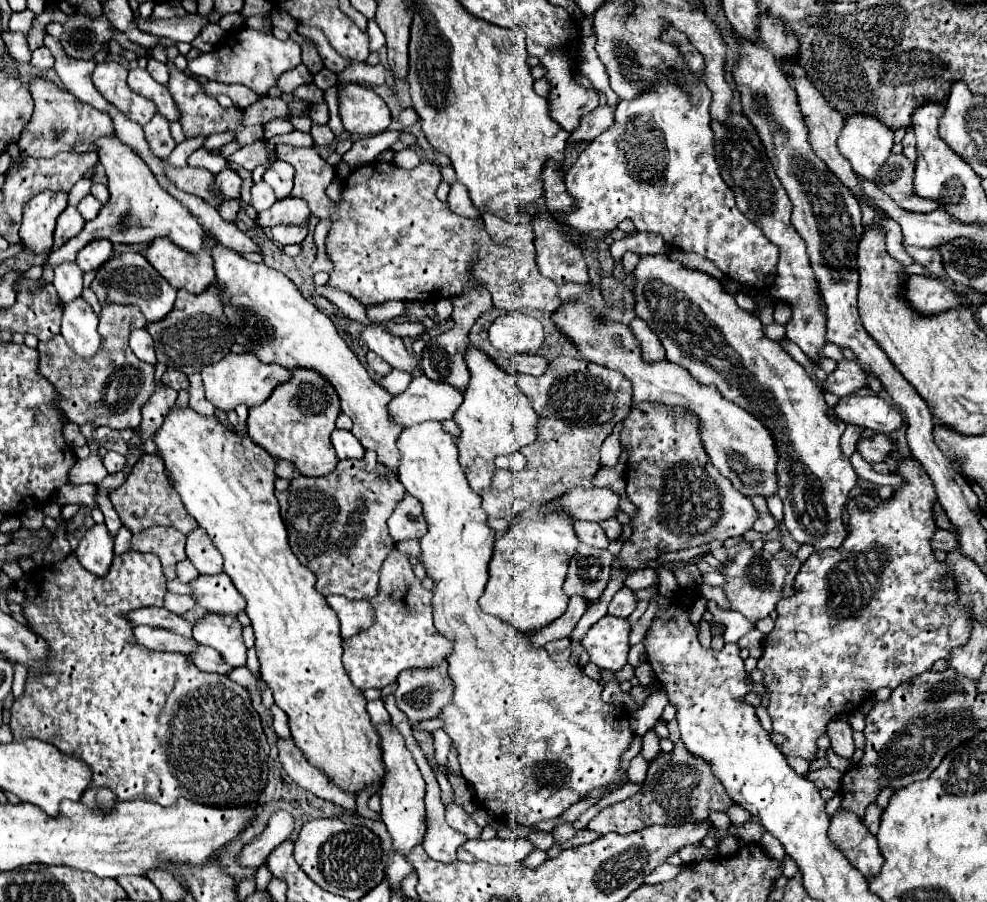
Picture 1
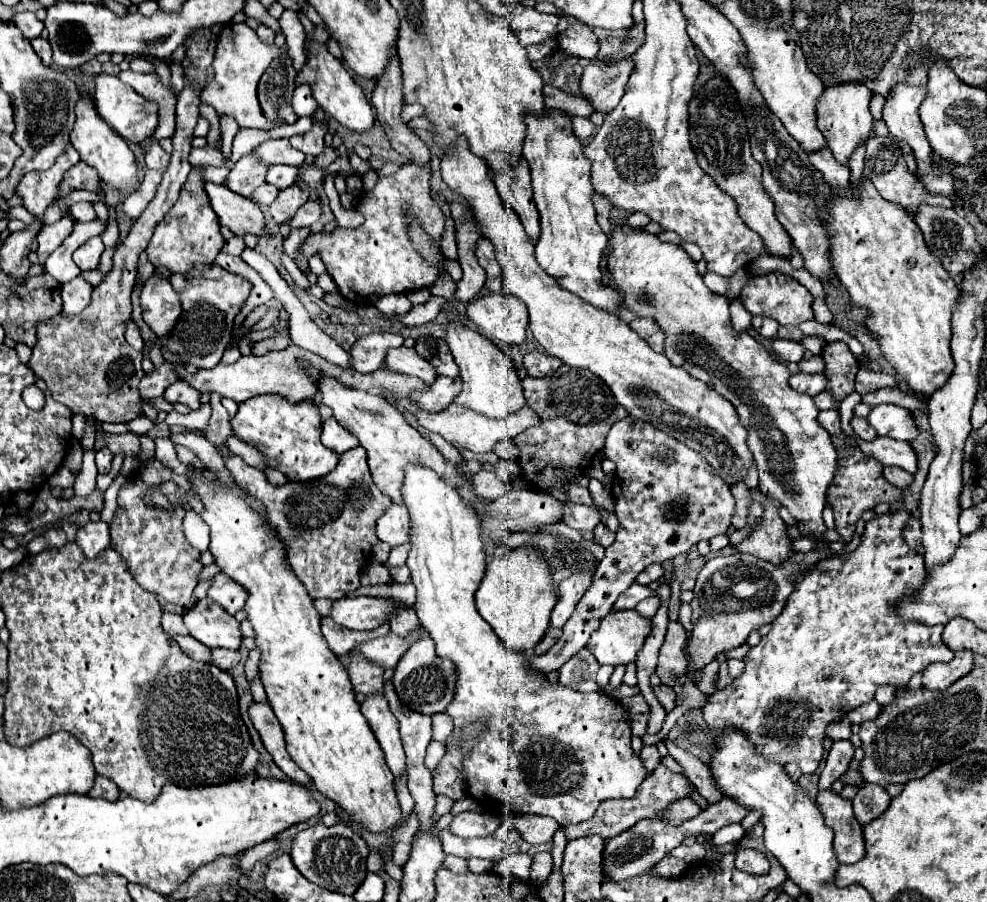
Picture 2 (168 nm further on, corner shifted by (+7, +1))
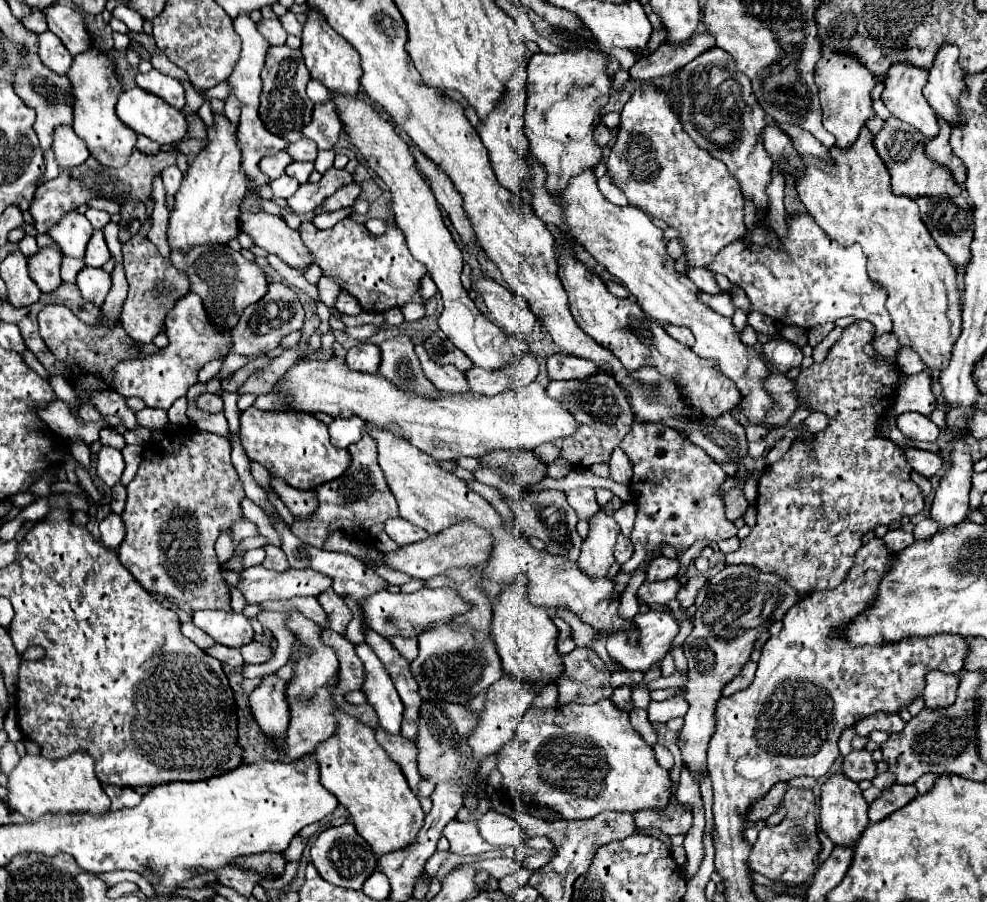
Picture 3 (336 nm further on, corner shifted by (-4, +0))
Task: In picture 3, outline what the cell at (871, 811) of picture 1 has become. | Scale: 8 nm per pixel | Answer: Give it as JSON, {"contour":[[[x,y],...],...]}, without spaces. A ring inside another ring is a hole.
{"contour":[[[893,783],[891,787],[883,789],[881,795],[869,805],[869,819],[871,823],[879,823],[897,809],[905,807],[913,797],[917,795],[917,789],[913,785],[897,785]]]}

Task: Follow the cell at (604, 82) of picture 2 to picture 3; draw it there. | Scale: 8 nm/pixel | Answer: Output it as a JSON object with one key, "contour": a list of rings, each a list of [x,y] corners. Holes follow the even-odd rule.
{"contour":[[[695,35],[691,37],[687,47],[675,47],[669,43],[663,43],[655,53],[641,57],[631,69],[631,81],[639,83],[639,81],[653,81],[657,77],[669,75],[681,67],[685,67],[689,61],[693,61],[695,57],[699,57],[703,51],[715,47],[715,39],[713,35]]]}

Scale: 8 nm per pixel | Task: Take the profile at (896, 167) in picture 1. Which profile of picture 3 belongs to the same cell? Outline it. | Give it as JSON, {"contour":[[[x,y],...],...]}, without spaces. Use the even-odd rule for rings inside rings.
{"contour":[[[889,117],[881,129],[881,133],[875,137],[875,149],[879,153],[879,157],[883,159],[885,167],[889,169],[891,175],[891,191],[895,195],[907,195],[911,199],[917,199],[921,195],[949,195],[955,197],[961,193],[959,185],[955,183],[955,179],[951,177],[951,173],[933,163],[931,159],[925,157],[925,137],[915,131],[911,125]]]}

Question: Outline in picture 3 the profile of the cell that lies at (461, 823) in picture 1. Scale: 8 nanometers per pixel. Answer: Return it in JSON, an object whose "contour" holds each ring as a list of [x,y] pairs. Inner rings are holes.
{"contour":[[[489,811],[485,815],[481,815],[477,821],[477,829],[481,833],[481,837],[497,847],[507,847],[507,845],[521,845],[527,837],[521,829],[521,825],[503,813],[497,811]]]}

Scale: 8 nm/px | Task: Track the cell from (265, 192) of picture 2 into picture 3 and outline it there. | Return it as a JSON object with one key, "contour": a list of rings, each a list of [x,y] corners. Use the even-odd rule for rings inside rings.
{"contour":[[[283,175],[283,177],[275,179],[275,181],[271,181],[269,185],[271,185],[271,189],[273,189],[275,197],[281,197],[281,199],[291,197],[291,195],[293,195],[293,193],[299,189],[299,183],[297,183],[295,179],[287,177],[287,175]]]}

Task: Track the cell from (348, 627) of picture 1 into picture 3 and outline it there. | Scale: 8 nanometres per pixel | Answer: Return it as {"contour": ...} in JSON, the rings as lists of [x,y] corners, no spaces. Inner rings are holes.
{"contour":[[[421,589],[415,593],[391,593],[391,591],[379,591],[371,595],[363,603],[363,613],[365,613],[365,623],[369,629],[383,637],[391,635],[401,635],[401,637],[411,637],[423,633],[423,627],[429,623],[445,623],[457,613],[465,613],[469,609],[463,599],[453,589]]]}

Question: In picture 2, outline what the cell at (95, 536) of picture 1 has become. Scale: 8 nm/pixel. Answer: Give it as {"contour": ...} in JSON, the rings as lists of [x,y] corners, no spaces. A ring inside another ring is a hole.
{"contour":[[[88,522],[78,530],[76,544],[84,550],[86,558],[96,558],[110,546],[110,528],[106,522]]]}

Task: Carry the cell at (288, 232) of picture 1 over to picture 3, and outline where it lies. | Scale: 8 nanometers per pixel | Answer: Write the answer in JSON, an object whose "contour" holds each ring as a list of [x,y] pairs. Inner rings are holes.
{"contour":[[[353,181],[353,183],[349,183],[349,185],[341,187],[341,189],[339,189],[337,193],[333,193],[331,197],[327,197],[321,207],[323,207],[325,213],[339,211],[339,209],[343,209],[343,207],[351,207],[351,205],[357,201],[359,193],[361,193],[361,187],[359,187],[359,183]]]}

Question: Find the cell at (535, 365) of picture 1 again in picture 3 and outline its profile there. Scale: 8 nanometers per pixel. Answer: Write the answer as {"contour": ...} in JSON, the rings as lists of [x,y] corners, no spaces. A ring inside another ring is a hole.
{"contour":[[[555,353],[547,359],[549,379],[585,379],[599,369],[587,359],[579,359],[565,353]]]}

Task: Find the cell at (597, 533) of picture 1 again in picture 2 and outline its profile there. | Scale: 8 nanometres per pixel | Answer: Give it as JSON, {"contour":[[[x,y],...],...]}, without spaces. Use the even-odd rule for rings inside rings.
{"contour":[[[576,502],[564,504],[564,518],[562,522],[576,530],[594,530],[594,526],[600,522],[600,512],[594,506],[584,506]]]}

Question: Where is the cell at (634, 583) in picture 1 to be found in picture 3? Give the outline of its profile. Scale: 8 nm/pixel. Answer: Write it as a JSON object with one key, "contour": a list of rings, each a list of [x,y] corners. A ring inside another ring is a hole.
{"contour":[[[657,557],[649,569],[647,569],[647,581],[665,581],[665,579],[671,579],[675,577],[679,571],[679,563],[677,559],[667,559],[667,557]]]}

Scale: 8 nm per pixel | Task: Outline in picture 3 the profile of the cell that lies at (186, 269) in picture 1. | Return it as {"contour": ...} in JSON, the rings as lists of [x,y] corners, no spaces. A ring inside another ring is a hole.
{"contour":[[[215,115],[215,127],[207,129],[207,145],[191,163],[175,195],[175,207],[169,215],[167,241],[173,251],[187,253],[195,245],[227,245],[239,235],[237,205],[247,193],[245,175],[241,173],[241,151],[235,143],[237,127],[223,115]]]}

